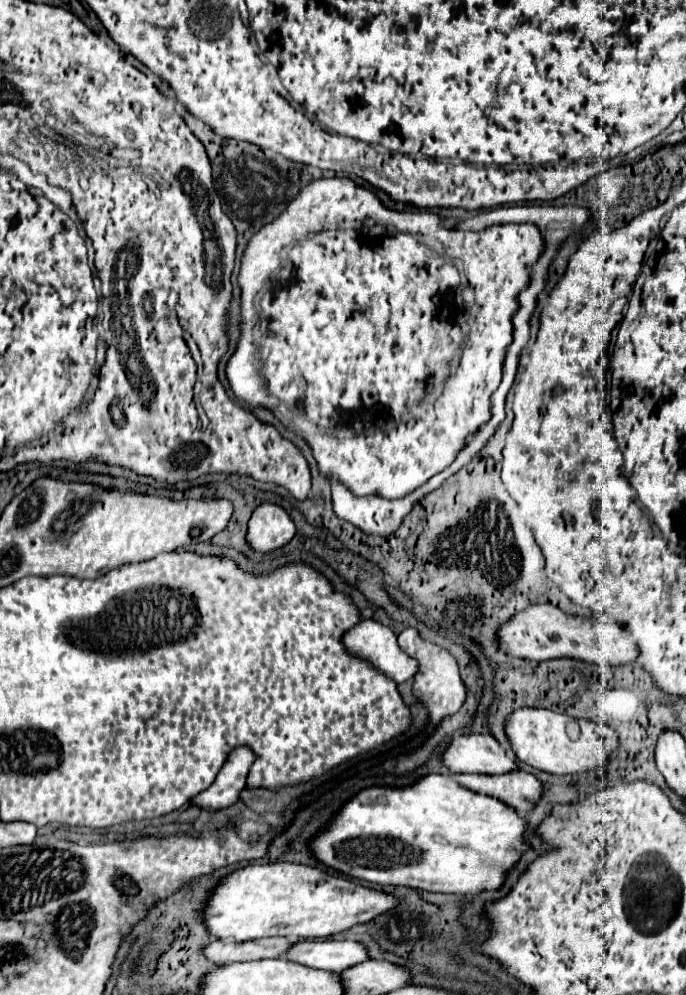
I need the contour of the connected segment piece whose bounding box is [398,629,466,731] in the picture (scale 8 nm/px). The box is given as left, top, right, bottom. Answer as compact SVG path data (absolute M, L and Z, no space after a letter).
M404 629L398 635L398 643L406 655L412 655L412 659L418 661L420 671L416 671L416 679L412 681L412 693L428 711L428 731L430 731L430 725L434 727L434 723L438 723L442 717L456 713L466 699L466 689L464 689L464 683L460 679L458 665L448 651L420 639L414 629Z

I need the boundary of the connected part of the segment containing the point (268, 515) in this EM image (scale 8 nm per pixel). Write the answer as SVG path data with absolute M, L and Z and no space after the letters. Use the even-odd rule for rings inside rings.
M260 505L248 523L246 543L258 553L270 553L284 547L296 535L288 513L278 505Z

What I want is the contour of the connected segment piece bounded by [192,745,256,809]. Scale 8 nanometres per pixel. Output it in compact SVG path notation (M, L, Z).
M248 745L232 749L216 781L198 797L194 797L192 803L206 809L222 809L232 805L238 799L240 789L246 785L246 777L254 759L254 751Z

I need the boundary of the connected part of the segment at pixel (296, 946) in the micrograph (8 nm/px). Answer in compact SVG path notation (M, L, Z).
M336 939L296 941L288 947L282 959L300 963L304 967L340 973L342 969L366 961L368 953L366 947L356 941L336 941Z

